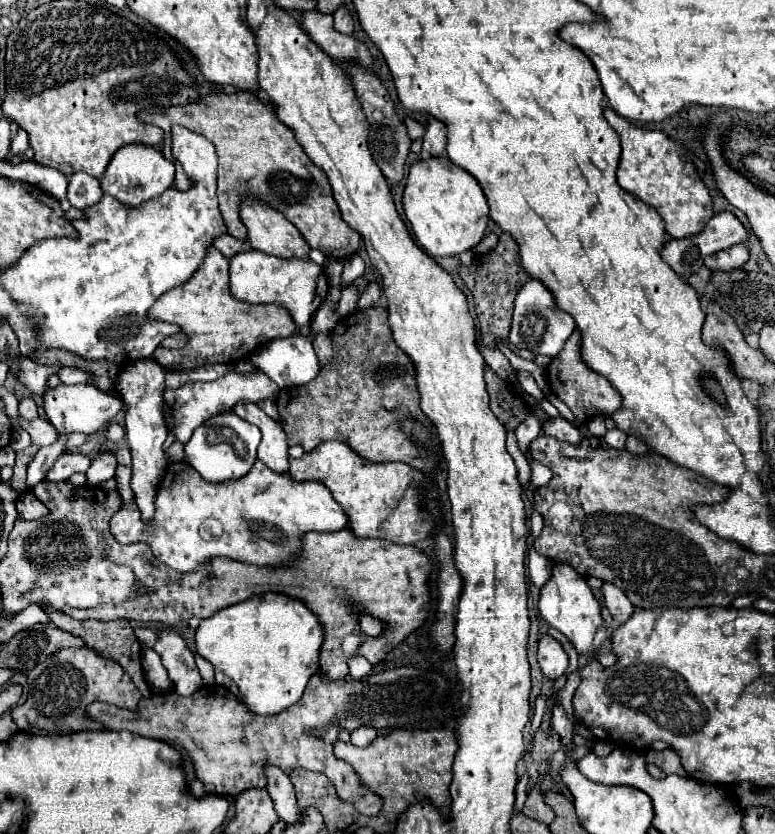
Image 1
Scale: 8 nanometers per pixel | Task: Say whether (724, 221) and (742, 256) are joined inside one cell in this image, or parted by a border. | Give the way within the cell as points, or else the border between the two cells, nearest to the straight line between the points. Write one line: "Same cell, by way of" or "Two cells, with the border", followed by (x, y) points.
Two cells, with the border (705, 265), (705, 258), (708, 258), (710, 255), (716, 254), (721, 250), (726, 250), (731, 246), (736, 246), (737, 244), (745, 245)

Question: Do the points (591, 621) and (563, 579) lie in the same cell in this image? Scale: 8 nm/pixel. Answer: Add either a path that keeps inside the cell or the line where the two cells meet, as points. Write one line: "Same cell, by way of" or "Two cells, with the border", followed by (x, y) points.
Same cell, by way of (580, 624), (567, 603)

